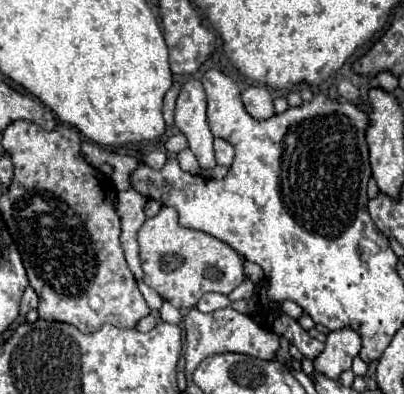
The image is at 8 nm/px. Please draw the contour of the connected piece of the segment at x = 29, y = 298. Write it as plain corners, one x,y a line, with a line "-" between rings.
27,286
23,292
23,298
21,298
21,314
25,316
31,308
37,308
37,302
39,302
39,298
37,298
35,290
31,286

